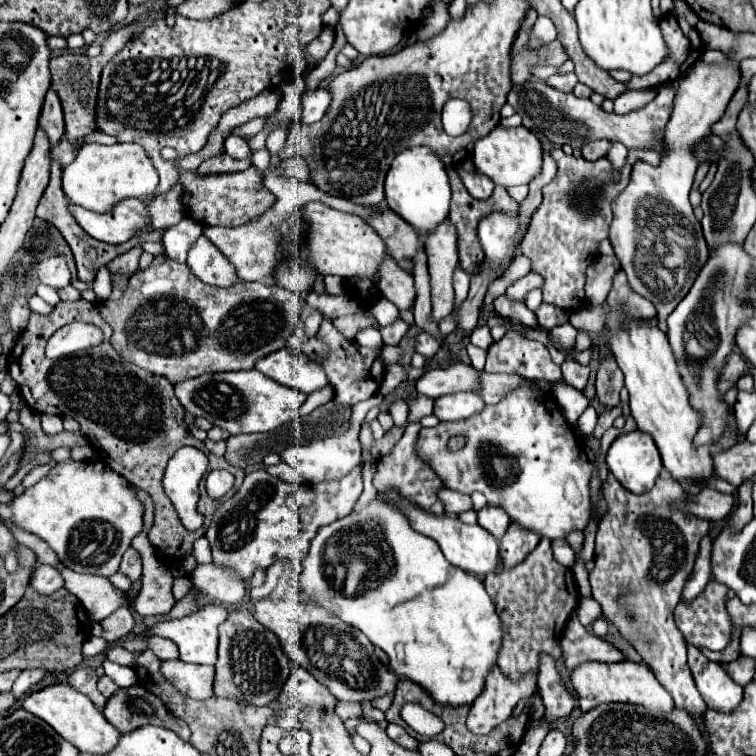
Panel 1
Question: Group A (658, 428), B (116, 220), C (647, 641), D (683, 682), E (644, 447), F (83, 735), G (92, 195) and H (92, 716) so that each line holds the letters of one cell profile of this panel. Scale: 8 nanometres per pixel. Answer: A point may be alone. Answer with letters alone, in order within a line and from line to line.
A
B
C D
E
F H
G

